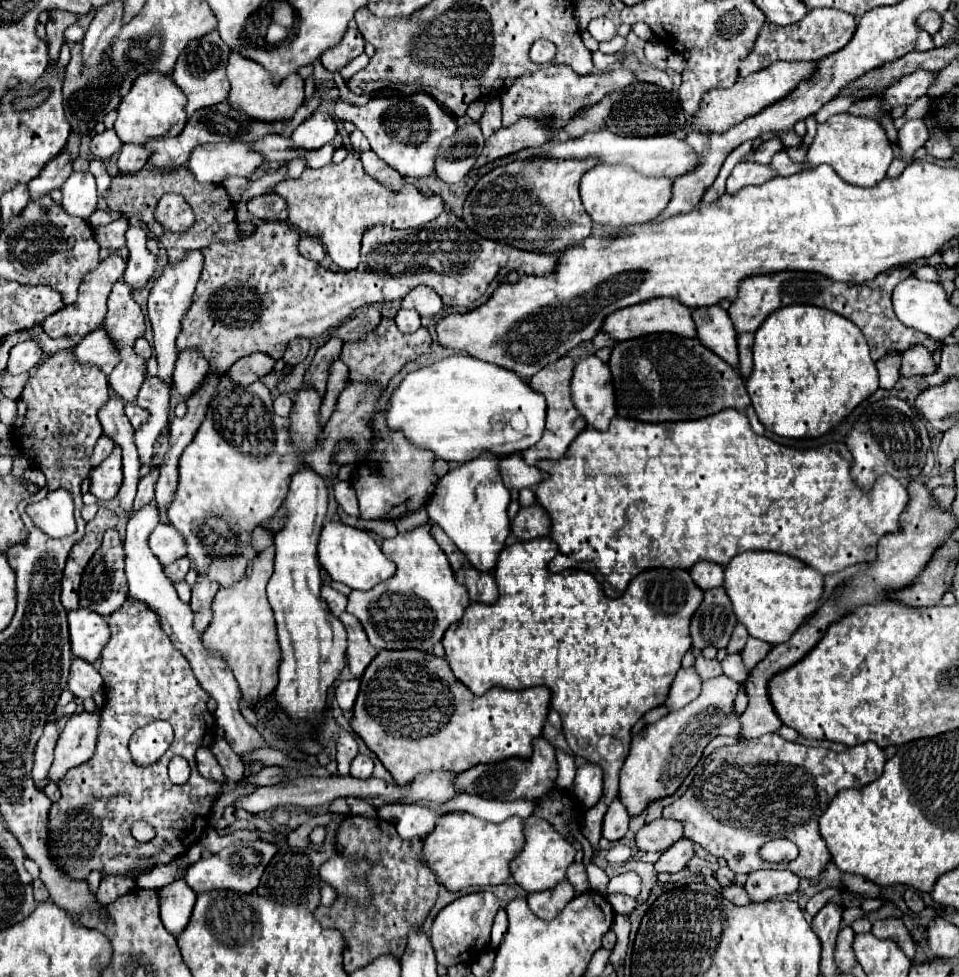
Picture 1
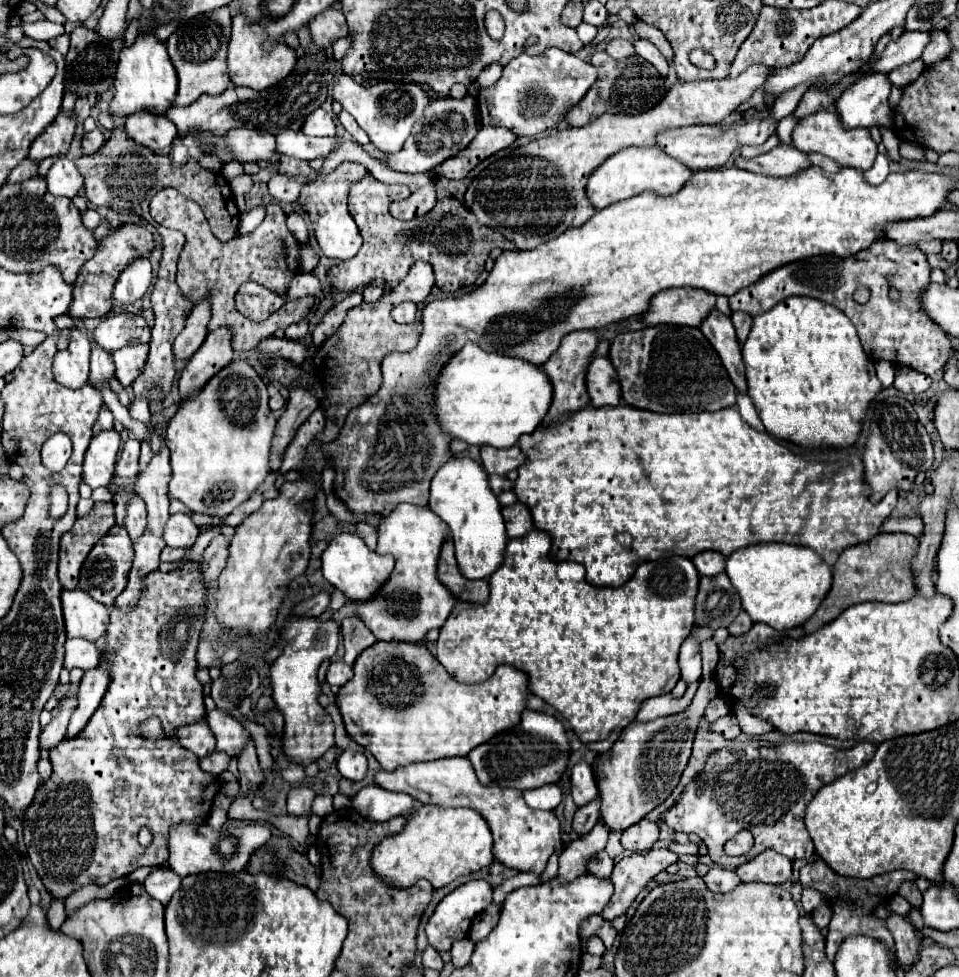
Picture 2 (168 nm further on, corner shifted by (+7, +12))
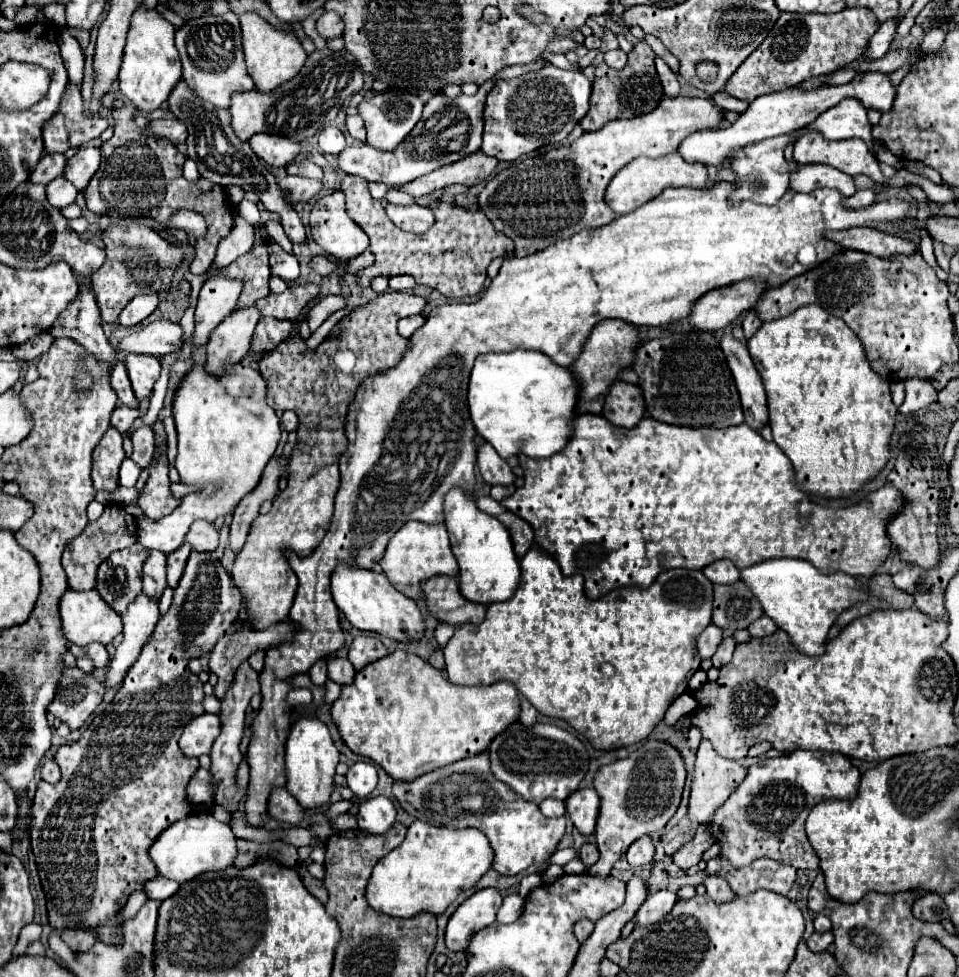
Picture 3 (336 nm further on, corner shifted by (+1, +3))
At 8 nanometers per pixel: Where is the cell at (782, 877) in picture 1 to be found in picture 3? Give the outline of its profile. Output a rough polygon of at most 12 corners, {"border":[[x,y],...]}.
{"border":[[715,857],[707,873],[727,879],[737,895],[769,889],[787,895],[795,869],[769,857],[733,867]]}

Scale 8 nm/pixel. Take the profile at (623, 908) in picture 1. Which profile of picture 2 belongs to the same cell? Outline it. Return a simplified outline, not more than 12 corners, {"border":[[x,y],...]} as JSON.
{"border":[[671,850],[621,858],[603,918],[623,916],[647,882],[673,862]]}

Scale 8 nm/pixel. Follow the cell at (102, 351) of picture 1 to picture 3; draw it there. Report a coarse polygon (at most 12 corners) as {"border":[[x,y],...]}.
{"border":[[159,319],[121,341],[121,351],[163,357],[183,345],[181,325]]}

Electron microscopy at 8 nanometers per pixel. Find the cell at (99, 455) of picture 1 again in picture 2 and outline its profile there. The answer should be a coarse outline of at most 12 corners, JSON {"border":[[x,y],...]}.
{"border":[[107,406],[93,424],[93,436],[113,428],[113,414]]}

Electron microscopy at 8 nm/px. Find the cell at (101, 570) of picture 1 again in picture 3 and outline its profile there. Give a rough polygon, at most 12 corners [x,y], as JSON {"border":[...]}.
{"border":[[141,543],[99,567],[97,591],[119,615],[141,593]]}

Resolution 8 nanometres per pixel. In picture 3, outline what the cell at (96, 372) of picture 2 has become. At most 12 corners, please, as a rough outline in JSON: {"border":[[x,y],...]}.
{"border":[[93,287],[61,311],[49,335],[75,339],[113,367]]}

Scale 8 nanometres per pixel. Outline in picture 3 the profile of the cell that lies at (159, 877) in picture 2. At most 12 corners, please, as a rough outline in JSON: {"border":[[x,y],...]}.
{"border":[[161,875],[145,883],[147,897],[161,903],[179,883]]}

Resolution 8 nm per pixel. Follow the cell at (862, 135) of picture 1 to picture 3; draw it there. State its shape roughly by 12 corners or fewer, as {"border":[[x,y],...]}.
{"border":[[807,133],[793,161],[825,163],[885,185],[861,139],[827,141]]}

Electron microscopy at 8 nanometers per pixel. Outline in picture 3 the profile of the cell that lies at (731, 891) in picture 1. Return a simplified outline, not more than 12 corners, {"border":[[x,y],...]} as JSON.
{"border":[[707,875],[703,885],[707,895],[717,903],[731,901],[735,893],[727,881]]}

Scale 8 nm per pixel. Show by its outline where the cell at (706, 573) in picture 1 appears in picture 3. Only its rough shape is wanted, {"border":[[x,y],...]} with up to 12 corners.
{"border":[[729,559],[707,565],[703,573],[711,583],[729,585],[741,579]]}

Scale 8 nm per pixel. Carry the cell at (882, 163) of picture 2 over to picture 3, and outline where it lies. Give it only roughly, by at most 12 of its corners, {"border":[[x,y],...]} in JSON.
{"border":[[857,191],[845,199],[845,207],[869,207],[877,193]]}

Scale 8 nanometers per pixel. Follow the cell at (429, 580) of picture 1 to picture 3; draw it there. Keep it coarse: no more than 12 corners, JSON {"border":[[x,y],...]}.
{"border":[[407,521],[381,569],[423,599],[423,579],[459,575],[443,523]]}

